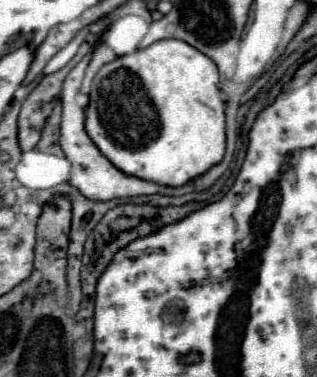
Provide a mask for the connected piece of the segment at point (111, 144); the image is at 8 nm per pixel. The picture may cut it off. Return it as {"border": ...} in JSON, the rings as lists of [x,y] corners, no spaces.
{"border":[[[163,39],[103,65],[93,79],[85,131],[99,151],[123,173],[161,185],[179,187],[209,171],[225,153],[225,101],[219,91],[217,65],[185,41]]]}

